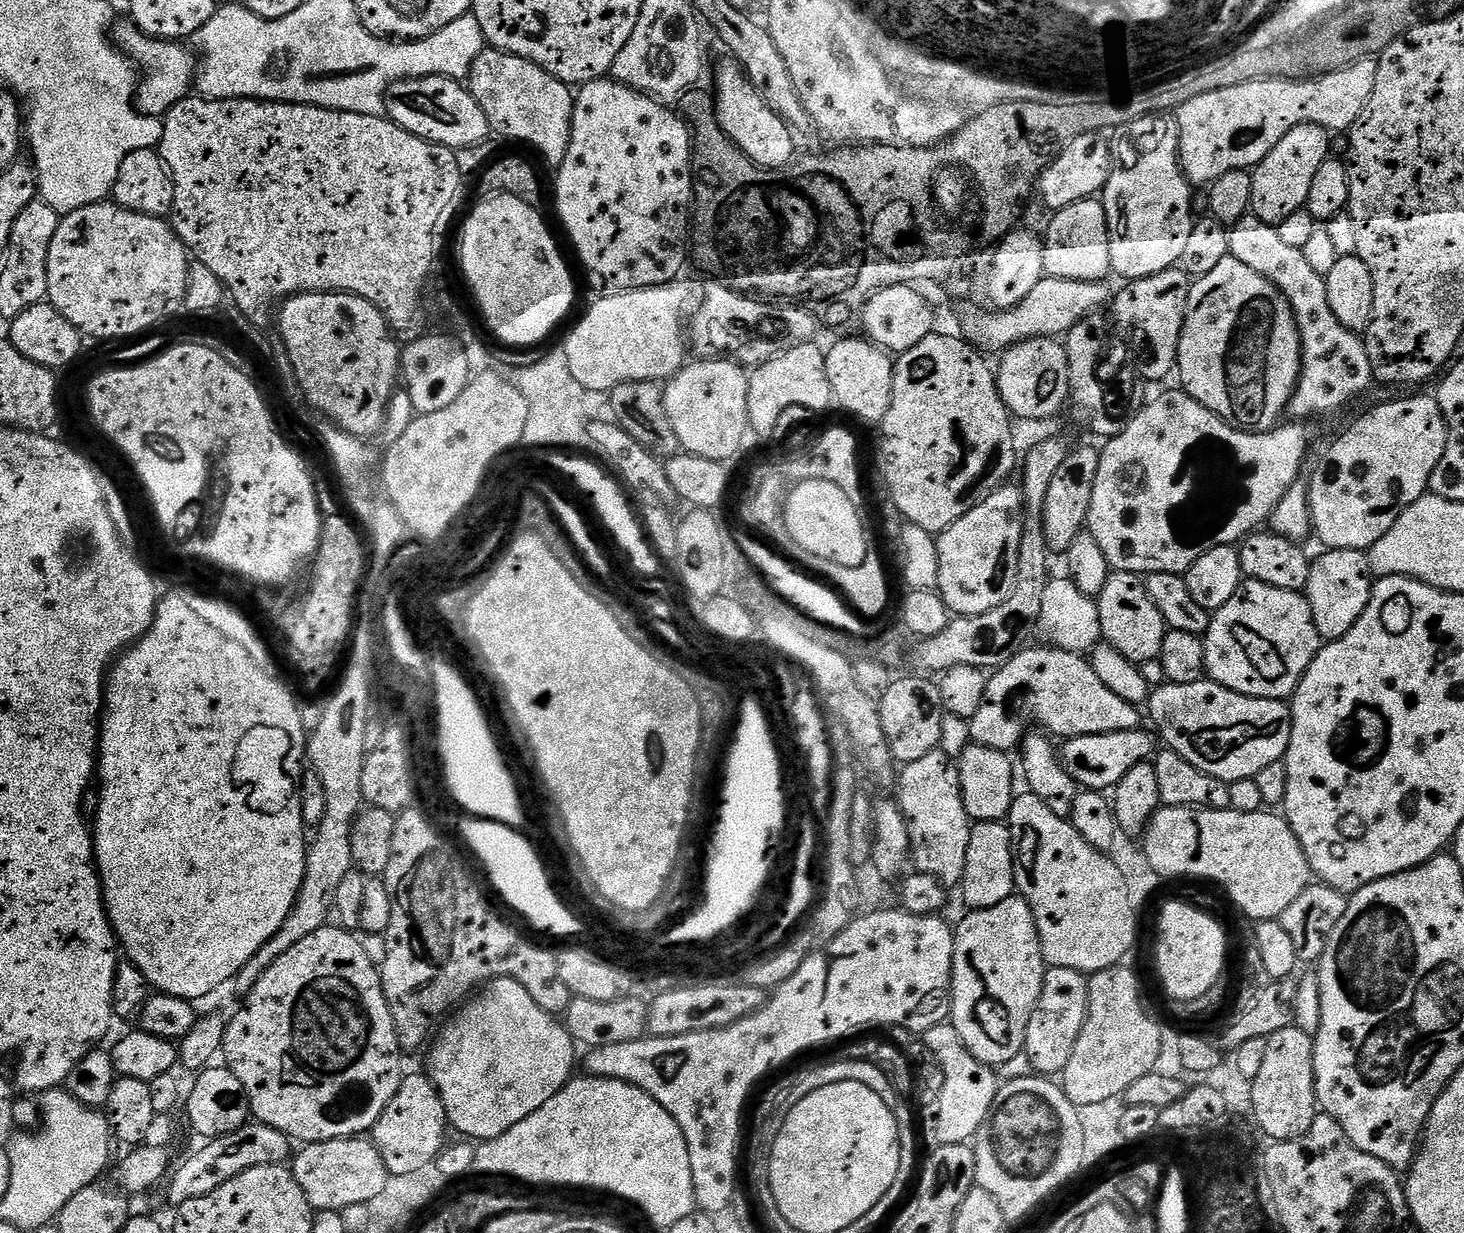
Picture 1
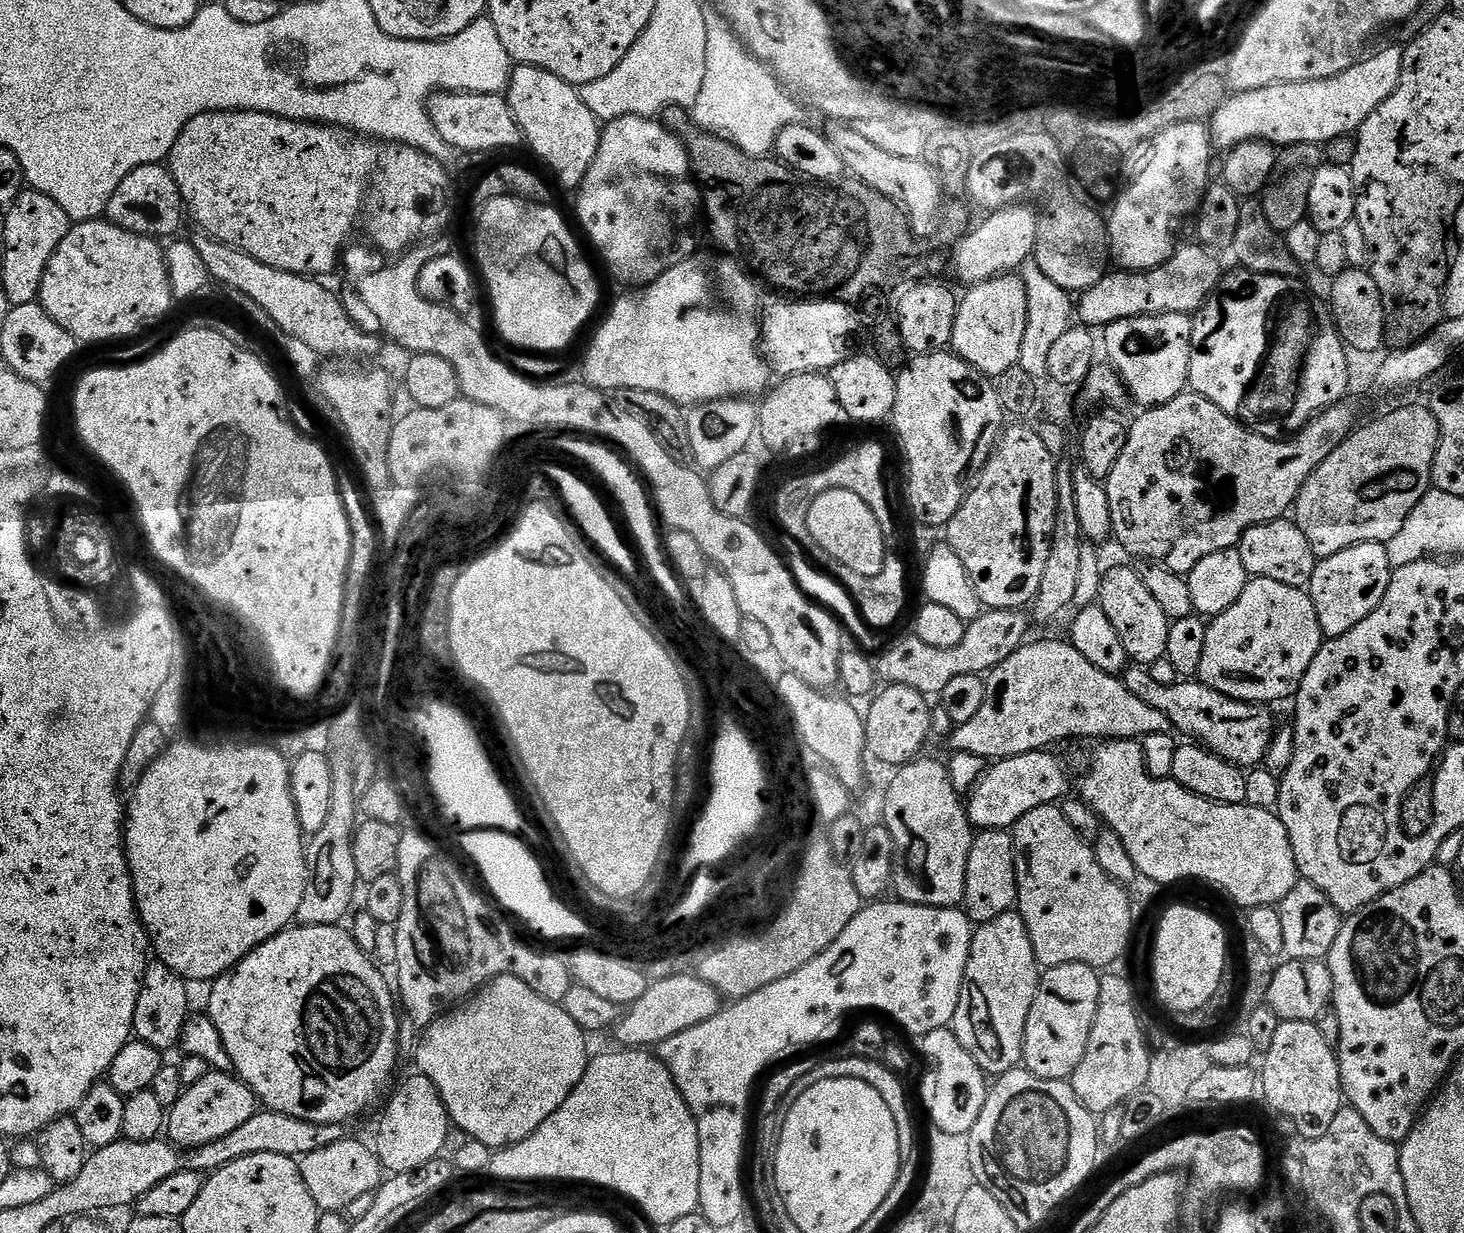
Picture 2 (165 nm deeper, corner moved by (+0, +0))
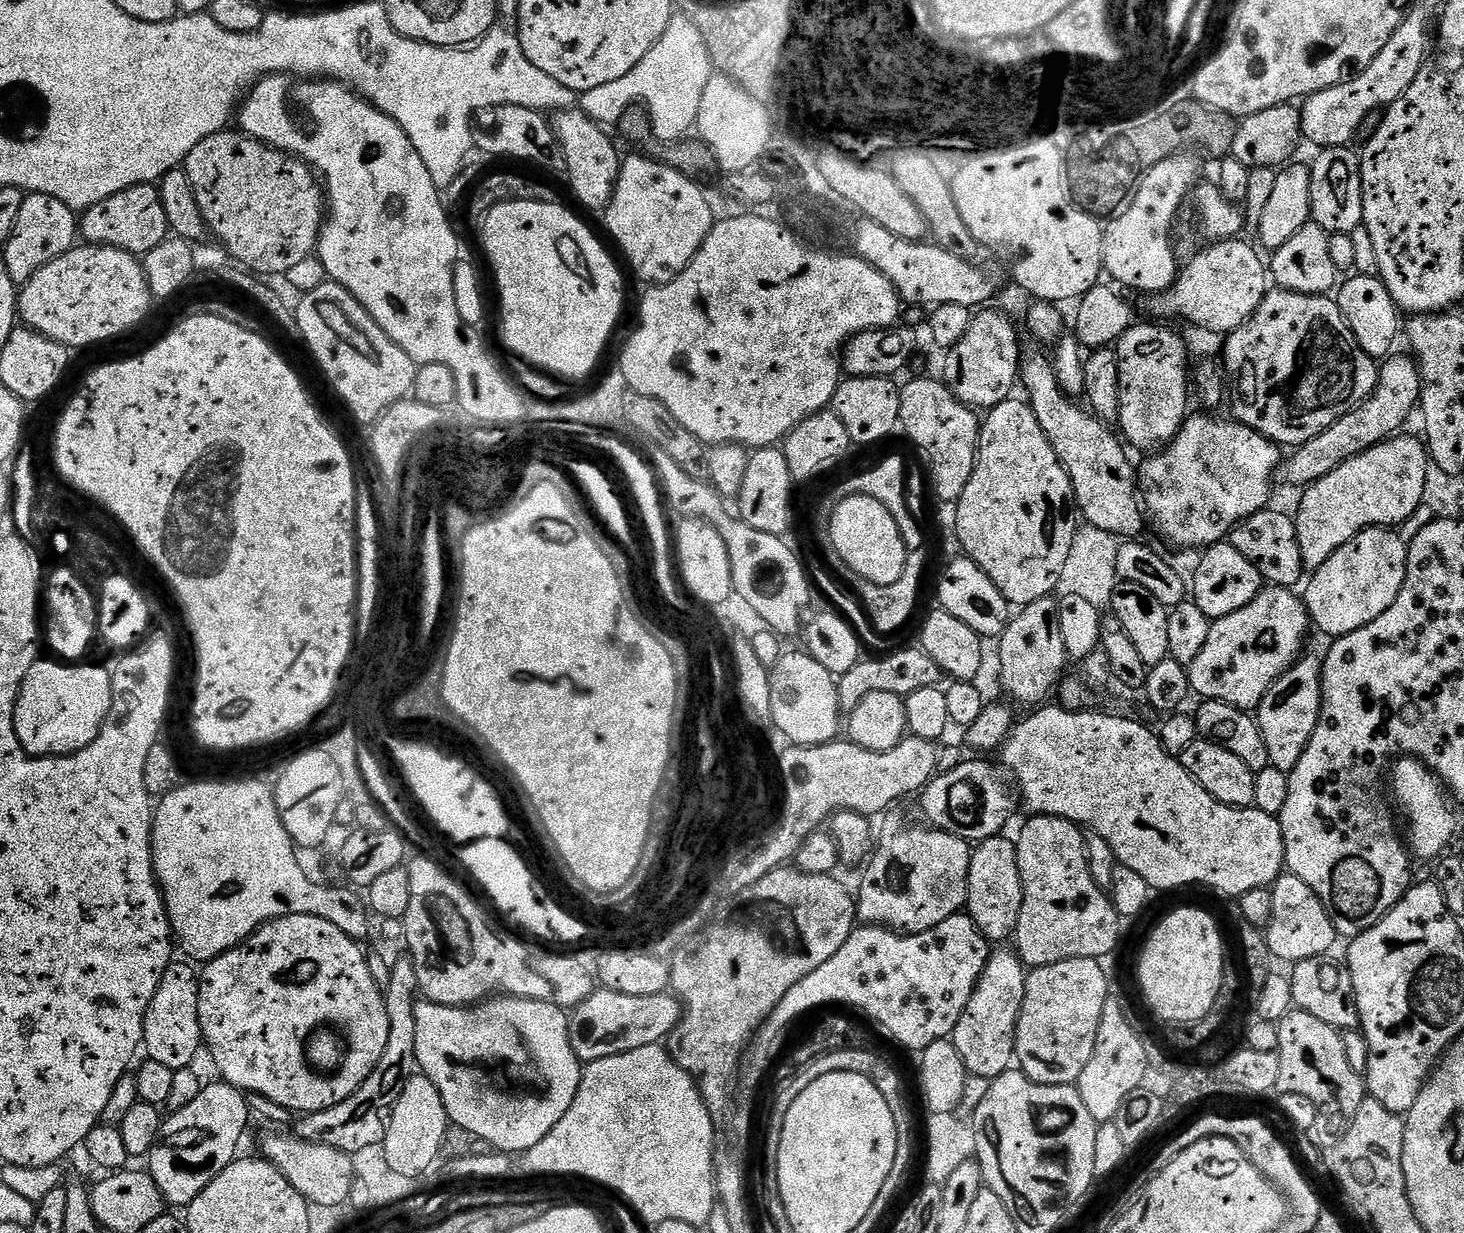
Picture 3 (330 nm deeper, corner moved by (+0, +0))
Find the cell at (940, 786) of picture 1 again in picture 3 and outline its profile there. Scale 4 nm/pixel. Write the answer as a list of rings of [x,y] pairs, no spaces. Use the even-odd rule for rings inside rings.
[[[900,824],[881,840],[879,837],[863,869],[865,872],[860,880],[860,893],[857,891],[854,896],[857,917],[865,925],[883,926],[901,934],[919,934],[938,926],[938,922],[946,922],[946,918],[957,915],[967,905],[973,845],[962,836],[920,824]]]

